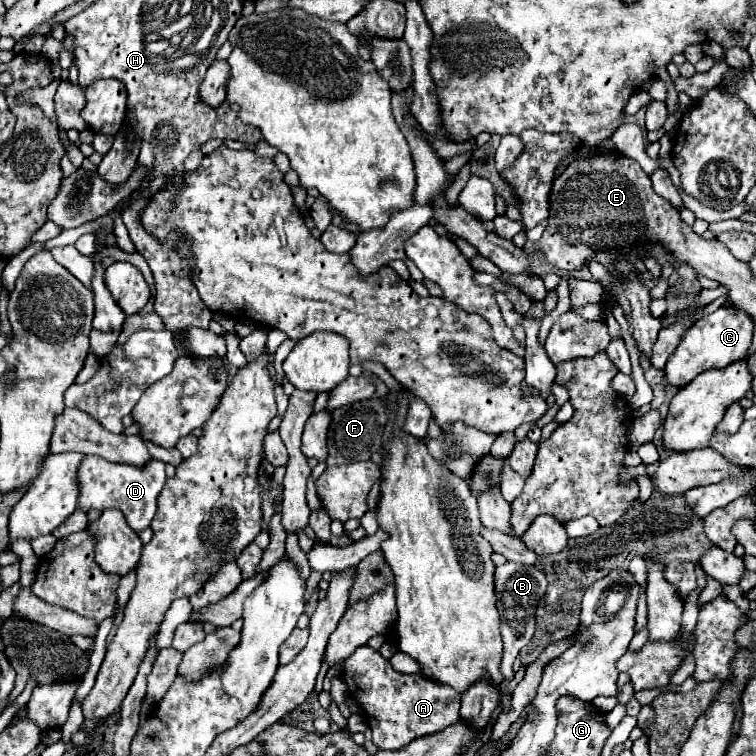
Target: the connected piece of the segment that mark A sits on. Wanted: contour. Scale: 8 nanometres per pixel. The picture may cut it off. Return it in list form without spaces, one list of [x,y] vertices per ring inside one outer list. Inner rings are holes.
[[[359,646],[343,662],[343,678],[349,694],[367,714],[369,728],[373,730],[373,744],[381,750],[397,750],[411,740],[439,732],[459,720],[461,694],[453,692],[447,684],[437,684],[421,674],[401,674],[387,658],[371,646]]]

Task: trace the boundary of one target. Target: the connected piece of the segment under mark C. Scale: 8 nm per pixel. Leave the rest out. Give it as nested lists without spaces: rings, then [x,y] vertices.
[[[721,306],[713,314],[703,316],[701,320],[697,320],[685,332],[685,336],[679,342],[679,346],[669,356],[667,366],[665,366],[667,382],[681,388],[681,386],[689,384],[695,376],[699,376],[707,368],[715,368],[715,366],[721,368],[721,366],[727,366],[727,364],[731,364],[735,360],[741,360],[747,354],[747,350],[751,348],[753,330],[755,330],[753,318],[741,308]]]

